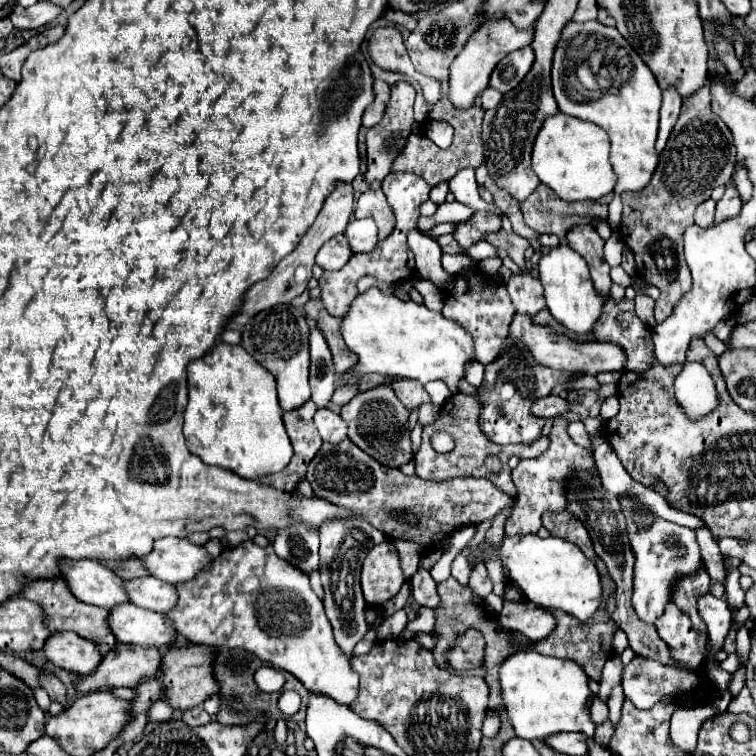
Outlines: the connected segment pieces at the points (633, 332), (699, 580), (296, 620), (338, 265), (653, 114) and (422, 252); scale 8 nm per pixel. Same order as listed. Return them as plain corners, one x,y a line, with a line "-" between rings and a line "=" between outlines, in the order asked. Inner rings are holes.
608,299
604,303
602,317
598,319
598,325
594,327
594,335
598,341
608,341
608,343
618,343
618,347
624,349
626,353
626,369
642,373
654,363
654,345
652,345
652,331
646,327
634,313
634,301
630,299
=
702,567
698,569
698,573
694,573
694,577
682,577
682,581
678,581
678,585
674,585
674,603
690,615
690,619
694,621
698,631
706,631
706,625
702,623
698,609
696,609
696,599
708,591
710,587
710,575
708,571
=
244,541
242,545
238,545
238,547
234,547
234,549
224,549
222,553
220,553
220,557
214,561
214,565
212,565
212,569
210,571
204,571
204,573
200,573
194,581
186,581
186,583
180,583
178,587
178,595
180,595
180,599
178,599
178,605
176,605
176,609
172,609
170,613
168,613
168,617
170,617
170,621
172,621
172,625
176,627
176,631
178,631
178,635
180,637
184,637
186,641
190,641
190,643
198,643
198,645
210,645
210,647
226,647
226,649
234,649
234,647
240,647
240,649
246,649
246,651
250,651
250,653
254,653
256,657
260,657
262,661
268,661
268,663
272,663
274,667
278,667
278,669
284,669
284,671
288,671
288,673
292,673
298,681
302,681
302,685
310,691
310,693
322,693
322,695
326,695
326,697
330,697
330,699
334,699
334,701
338,701
338,703
342,703
342,705
352,705
356,699
358,699
358,675
354,673
354,669
352,669
352,659
354,657
358,657
358,655
364,655
364,653
368,653
372,647
374,647
374,641
376,641
376,633
374,631
370,631
356,647
354,647
354,651
350,653
350,655
346,655
346,653
342,653
342,649
338,647
338,643
334,641
334,635
332,635
332,625
330,625
330,621
328,621
328,617
326,617
326,613
324,613
324,607
322,607
322,601
316,597
316,593
312,591
312,587
310,587
310,579
308,579
308,573
302,573
302,569
298,569
298,567
294,567
294,565
290,565
288,561
282,561
282,559
278,559
278,555
274,553
274,547
272,545
268,545
266,549
264,547
258,547
256,543
252,543
252,541
=
334,235
330,241
326,241
318,255
316,255
316,263
322,267
322,269
330,269
330,271
336,271
336,269
342,269
350,257
354,255
354,251
350,249
350,243
346,241
346,235
=
586,21
586,23
566,23
562,29
562,37
558,41
556,53
554,53
554,65
552,65
552,87
554,97
558,103
558,109
566,115
578,117
582,121
590,121
600,125
610,135
610,163
618,175
618,183
614,187
614,193
624,191
640,191
650,183
650,177
658,165
658,153
656,153
656,135
658,135
658,111
662,105
662,91
658,83
654,81
654,73
650,73
648,65
638,57
638,53
630,47
630,43
618,33
616,27
606,27
598,21
-
576,35
600,35
608,41
614,41
614,59
624,59
624,65
630,65
630,73
622,73
622,85
616,89
606,91
602,97
590,101
576,101
568,95
566,83
564,83
564,69
566,59
570,51
570,41
=
412,231
408,233
408,245
416,255
416,267
418,267
420,277
432,281
440,289
446,289
454,281
454,277
448,275
440,265
442,251
434,239
426,237
420,231

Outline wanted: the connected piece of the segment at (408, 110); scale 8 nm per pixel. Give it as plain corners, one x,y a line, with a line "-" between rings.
400,81
400,83
392,85
392,97
388,101
384,119
378,125
370,127
366,133
366,145
368,145
368,169
364,173
366,183
384,181
384,177
392,171
392,163
402,153
406,139
408,139
412,125
414,125
412,105
414,105
414,87
408,81

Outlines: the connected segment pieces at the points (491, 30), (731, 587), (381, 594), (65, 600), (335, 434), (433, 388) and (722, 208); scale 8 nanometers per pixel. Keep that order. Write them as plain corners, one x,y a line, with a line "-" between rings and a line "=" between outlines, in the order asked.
506,17
506,21
488,21
488,23
484,23
468,39
466,47
456,55
456,59
450,65
450,91
448,91
450,101
458,109
472,107
476,95
488,87
490,73
494,71
498,61
502,57
506,57
510,51
530,45
532,39
534,39
534,27
530,27
530,29
514,29
514,25
510,25
508,17
=
730,567
730,575
726,577
726,591
728,591
726,601
730,601
730,605
734,605
736,609
740,609
742,603
744,603
744,589
740,587
738,579
740,579
738,569
=
390,541
372,547
362,565
362,591
366,603
382,605
392,599
404,583
400,557
=
40,579
40,581
30,581
26,587
24,587
24,593
22,597
38,603
44,607
46,611
46,625
56,633
56,631
74,631
76,635
88,639
88,641
94,641
98,645
108,645
110,649
114,649
118,645
118,639
114,637
110,625
108,625
108,609
100,609
100,607
94,607
94,605
88,605
88,603
82,603
78,601
66,581
62,579
54,579
54,581
46,581
46,579
=
322,407
322,409
316,411
314,425
316,425
320,437
324,441
328,441
328,443
342,441
346,437
346,431
348,431
346,421
338,413
334,413
332,409
328,409
328,407
=
440,381
428,383
428,385
426,385
426,391
430,393
434,405
442,405
442,403
450,397
450,391
446,389
446,383
440,383
=
726,185
726,191
722,195
722,199
716,203
716,223
728,219
728,217
734,217
740,213
740,207
742,207
742,201
738,197
738,191
734,189
734,185

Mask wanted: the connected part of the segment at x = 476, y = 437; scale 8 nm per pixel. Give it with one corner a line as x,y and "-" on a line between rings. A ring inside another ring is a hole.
456,393
452,395
444,405
442,405
442,413
438,417
436,423
432,425
426,425
424,427
424,433
422,433
422,447
418,449
418,453
414,455
414,463
416,463
416,475
422,477
422,479
432,479
432,481
448,481
448,479
456,479
456,477
486,477
490,479
498,489
502,489
504,493
508,495
516,495
516,487
512,483
512,469
508,467
508,457
510,455
518,455
520,459
528,459
528,457
538,457
540,453
544,453
548,449
548,437
540,437
538,441
534,441
532,445
496,445
492,443
482,431
480,431
480,425
478,425
478,419
480,419
480,409
482,409
482,401
476,399
476,397
468,397
464,393
-
436,431
448,431
454,441
456,441
456,447
454,451
446,453
446,455
440,455
432,449
430,445
430,437
436,433
-
496,455
502,463
502,469
500,473
490,473
486,467
484,467
484,461
488,457

